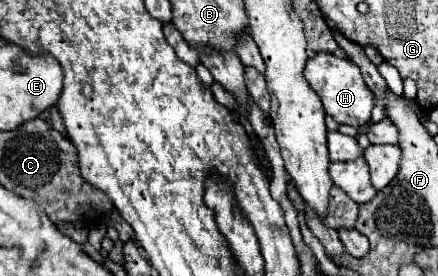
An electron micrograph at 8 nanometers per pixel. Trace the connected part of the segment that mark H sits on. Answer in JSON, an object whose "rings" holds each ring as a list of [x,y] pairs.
{"rings":[[[320,52],[306,62],[304,78],[310,84],[310,88],[320,96],[326,114],[330,114],[338,124],[350,124],[350,126],[368,124],[370,112],[374,108],[374,94],[364,84],[362,74],[354,62],[350,62],[348,58],[338,58],[334,54]]]}

